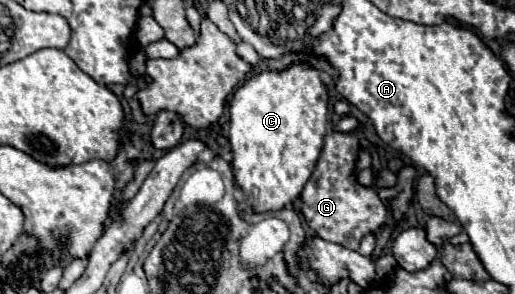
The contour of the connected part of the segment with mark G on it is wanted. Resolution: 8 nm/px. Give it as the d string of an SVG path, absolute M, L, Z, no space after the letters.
M358 127L354 133L348 135L338 131L326 135L318 165L302 191L302 203L304 203L302 213L308 225L316 231L316 235L320 239L348 247L352 251L358 251L360 239L366 233L376 233L386 221L386 207L382 205L376 189L362 187L356 183L354 161L360 149L360 141L358 141L360 131L362 127Z

